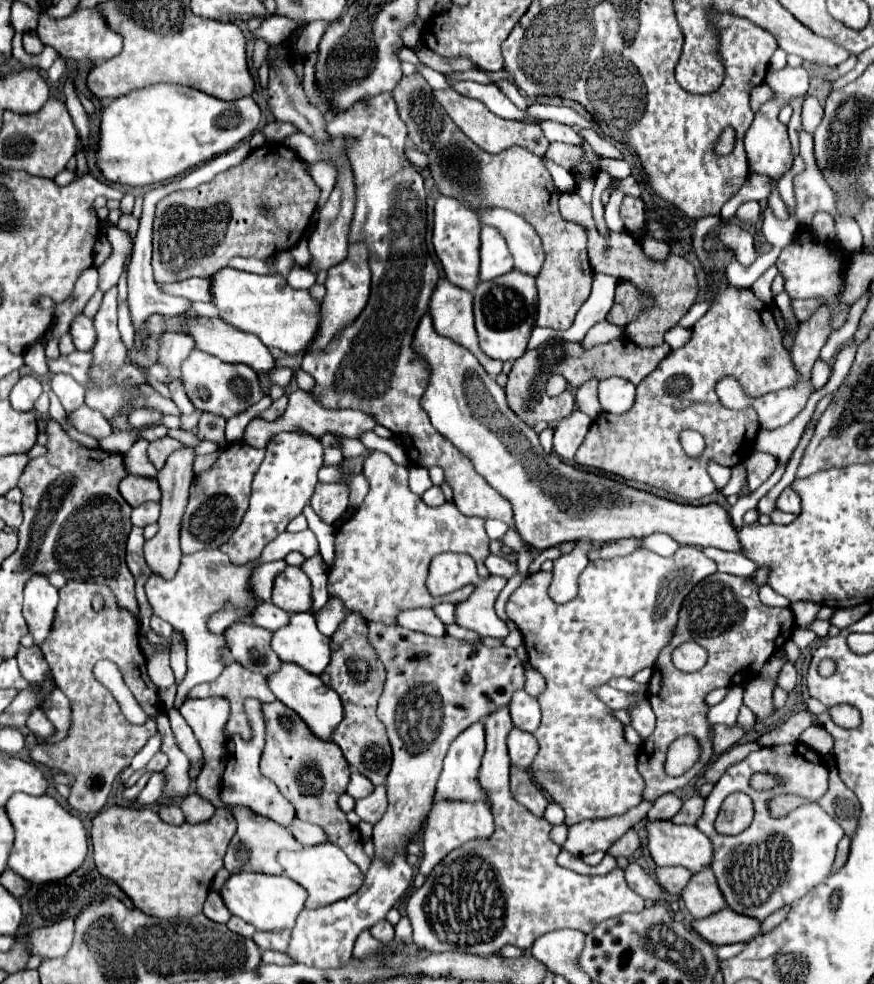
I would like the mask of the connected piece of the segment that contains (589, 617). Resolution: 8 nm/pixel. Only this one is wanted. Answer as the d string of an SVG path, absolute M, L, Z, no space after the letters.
M679 546L679 550L669 558L643 548L625 558L589 562L577 580L579 594L567 604L557 604L549 598L547 590L551 584L551 572L529 574L511 594L507 602L507 616L523 634L529 664L539 670L547 682L545 692L537 698L543 716L541 726L533 734L539 742L539 754L531 764L531 774L533 780L541 784L545 794L563 806L567 826L586 818L619 816L641 802L645 782L637 772L639 746L625 742L623 724L593 694L593 690L607 684L613 676L631 678L645 666L653 666L657 654L673 636L681 600L699 580L713 572L717 572L717 566L703 554L701 548Z

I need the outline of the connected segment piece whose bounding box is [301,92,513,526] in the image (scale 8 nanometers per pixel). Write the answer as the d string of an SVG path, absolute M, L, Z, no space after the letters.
M381 92L381 94L377 94L377 96L373 96L373 98L369 98L369 104L365 104L365 102L357 102L353 108L349 108L347 112L341 112L341 114L337 114L335 118L331 118L329 122L327 122L327 132L329 134L333 134L333 136L339 136L339 134L347 134L347 136L355 136L355 144L351 146L351 150L349 150L349 160L351 160L351 168L353 168L353 176L355 176L355 192L357 192L357 200L355 200L355 212L353 212L353 224L351 224L351 230L349 230L349 244L355 244L355 242L363 242L365 246L367 246L367 252L369 252L369 268L371 268L371 274L373 274L373 278L371 278L371 296L369 296L369 302L367 302L367 306L365 306L365 310L357 316L357 320L353 322L353 324L349 324L349 326L345 326L343 330L339 330L337 332L337 336L323 348L323 350L315 350L315 352L307 352L305 354L305 358L303 358L303 364L301 364L301 368L305 370L305 372L309 372L315 380L317 380L317 386L311 390L311 394L323 404L323 406L327 406L327 408L357 408L357 410L361 410L361 412L365 412L365 414L369 414L369 416L373 416L373 418L377 418L377 424L381 424L381 426L385 426L385 428L389 428L393 434L397 434L399 438L407 438L411 437L411 439L403 439L401 441L404 444L405 451L409 460L413 464L418 464L420 466L425 466L425 468L431 468L431 466L441 466L443 470L445 470L445 478L447 478L447 484L453 488L453 492L455 492L455 498L453 498L453 502L455 502L455 506L465 514L465 516L479 516L479 518L493 518L493 520L503 520L505 524L513 524L513 512L511 512L511 506L509 506L509 502L505 500L505 498L501 498L501 494L499 492L495 492L487 482L485 482L485 478L483 476L479 476L477 472L475 472L475 468L473 468L473 464L471 464L471 460L463 454L463 452L459 452L449 440L445 440L433 426L431 426L431 422L429 422L429 416L427 416L427 412L421 408L421 396L423 396L423 392L425 392L425 388L427 388L427 384L429 384L429 376L431 376L431 370L429 370L429 364L413 350L413 346L411 346L411 342L413 342L413 336L415 336L415 330L417 330L417 324L419 324L419 320L421 320L421 316L423 314L427 314L427 310L429 310L429 300L431 300L431 294L433 294L433 290L435 290L435 286L437 286L437 280L439 280L439 270L437 270L437 266L433 264L433 260L431 260L431 256L429 256L429 252L427 252L427 242L425 242L425 236L427 236L427 194L425 194L425 186L423 186L423 178L421 178L421 174L417 172L417 168L407 160L407 156L405 156L405 152L403 152L403 148L405 148L405 140L407 140L407 128L405 128L405 124L403 124L403 120L399 118L399 113L397 106L395 106L395 100L393 100L393 96L389 94L389 92Z

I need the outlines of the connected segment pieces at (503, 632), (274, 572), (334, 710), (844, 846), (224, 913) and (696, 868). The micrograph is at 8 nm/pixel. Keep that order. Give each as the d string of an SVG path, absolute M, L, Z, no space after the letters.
M487 576L487 580L477 580L473 596L461 604L455 604L455 624L473 630L479 636L493 636L503 640L509 634L509 628L495 614L495 600L505 584L507 578L501 576Z
M285 560L261 564L253 572L253 576L251 576L251 586L253 586L255 598L269 600L271 598L271 590L273 590L273 582L275 582L275 576L279 576L285 568L287 568L287 562Z
M285 662L285 664L281 664L281 670L277 674L269 676L269 686L271 686L275 698L279 698L285 706L295 710L301 716L301 720L307 724L307 728L319 740L331 740L333 728L337 728L337 724L343 720L343 704L339 700L339 694L335 690L327 688L319 676L305 672L297 664Z
M843 836L843 840L839 842L839 848L837 848L837 858L835 858L835 864L833 864L833 872L837 872L845 864L845 860L849 856L849 844L851 844L851 840L847 836Z
M209 892L207 896L207 902L205 902L205 908L203 908L203 914L213 920L213 922L221 922L221 924L227 924L229 918L231 918L231 912L225 908L223 900L221 900L221 894L219 892Z
M647 822L647 834L649 852L657 866L683 866L697 874L713 862L713 844L695 826Z

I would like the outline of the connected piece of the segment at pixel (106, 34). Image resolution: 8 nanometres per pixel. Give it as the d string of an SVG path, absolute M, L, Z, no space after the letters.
M93 6L93 10L79 10L73 18L63 18L55 20L47 16L47 10L41 10L39 14L39 26L37 26L39 38L45 46L53 46L59 56L71 58L71 60L109 60L117 56L123 48L123 38L119 32L111 30L105 24L105 18L101 16L99 6Z

